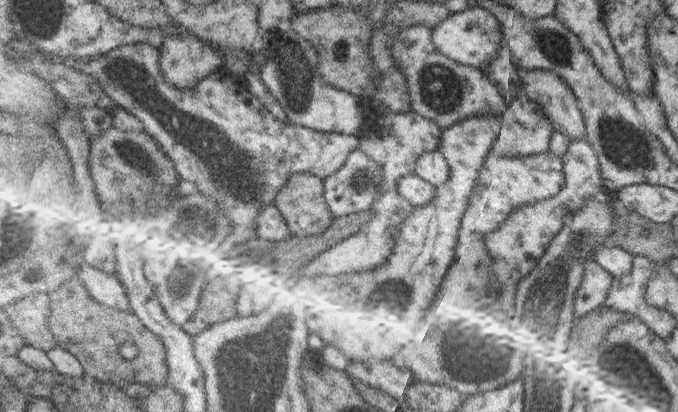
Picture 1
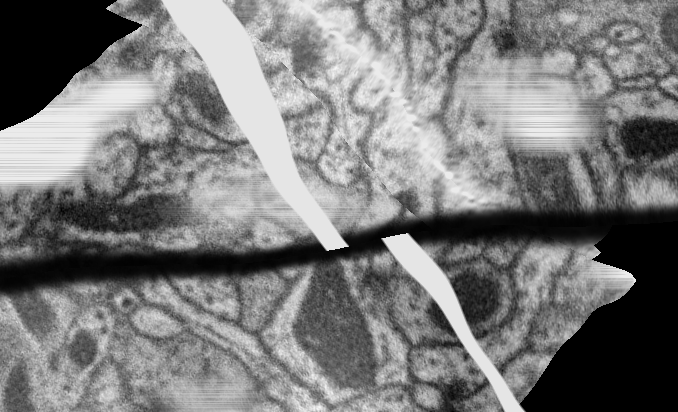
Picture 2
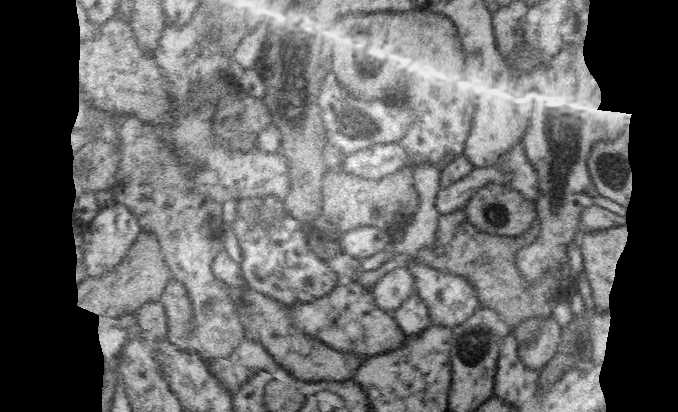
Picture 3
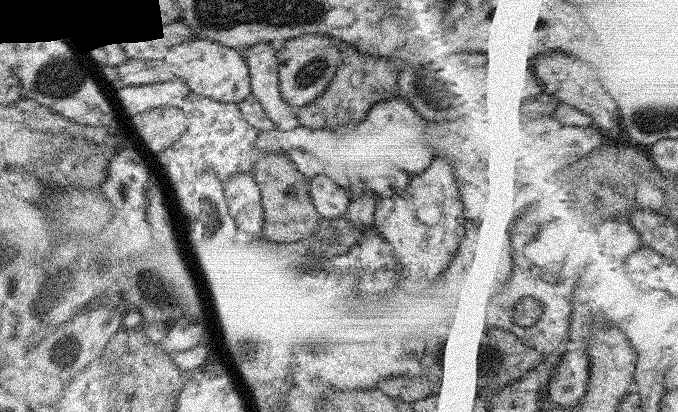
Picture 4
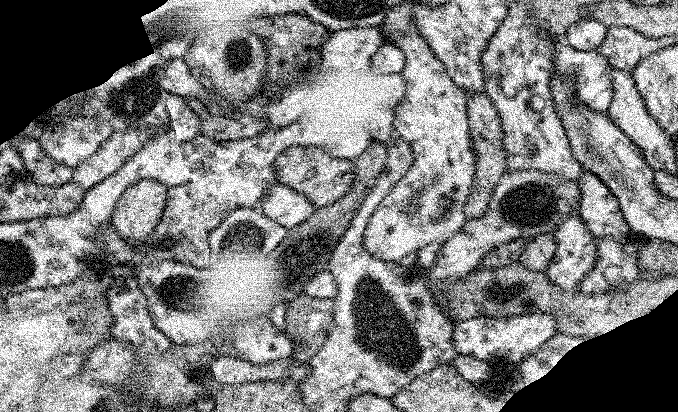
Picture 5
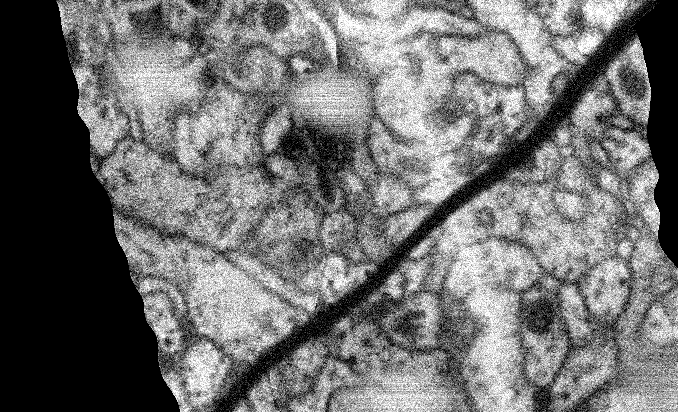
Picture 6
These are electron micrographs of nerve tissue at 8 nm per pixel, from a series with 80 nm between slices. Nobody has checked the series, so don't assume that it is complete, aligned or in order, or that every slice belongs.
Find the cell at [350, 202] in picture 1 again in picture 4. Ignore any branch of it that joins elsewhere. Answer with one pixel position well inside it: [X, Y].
[329, 197]

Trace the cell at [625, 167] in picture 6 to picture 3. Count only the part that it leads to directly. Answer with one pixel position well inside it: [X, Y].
[595, 218]

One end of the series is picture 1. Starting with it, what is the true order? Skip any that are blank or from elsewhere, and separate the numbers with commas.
1, 2, 5, 4, 3, 6

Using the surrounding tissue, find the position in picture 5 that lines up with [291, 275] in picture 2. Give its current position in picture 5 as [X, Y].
[329, 299]

